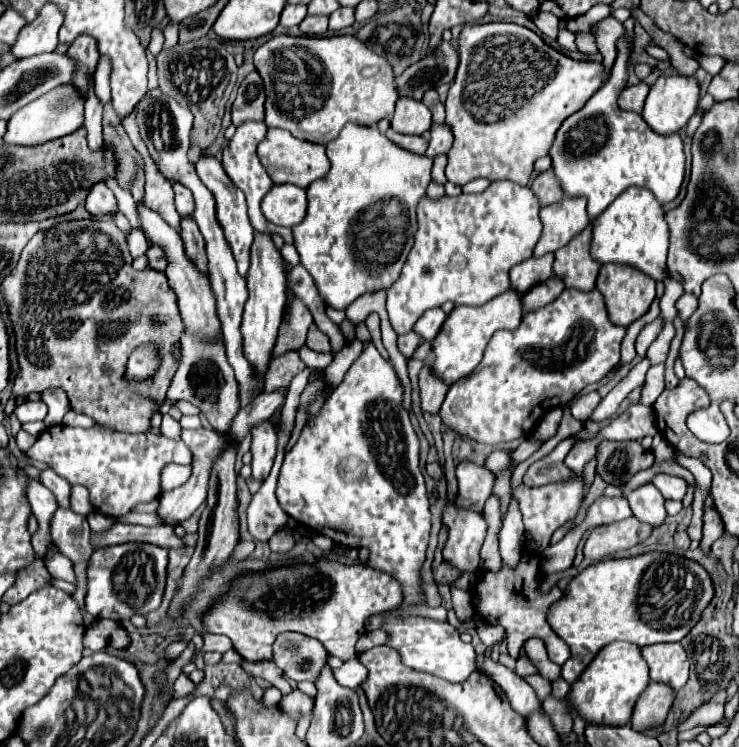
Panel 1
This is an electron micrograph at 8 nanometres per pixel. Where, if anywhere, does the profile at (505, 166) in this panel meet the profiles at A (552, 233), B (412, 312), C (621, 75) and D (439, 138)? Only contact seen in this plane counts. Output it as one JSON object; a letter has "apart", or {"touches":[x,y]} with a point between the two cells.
{"A":"apart","B":{"touches":[511,181]},"C":{"touches":[571,115]},"D":{"touches":[452,134]}}

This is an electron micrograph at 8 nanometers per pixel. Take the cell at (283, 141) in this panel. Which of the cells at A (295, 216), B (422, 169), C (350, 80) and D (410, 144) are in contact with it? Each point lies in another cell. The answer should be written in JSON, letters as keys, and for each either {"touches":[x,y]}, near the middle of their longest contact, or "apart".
{"A":{"touches":[290,183]},"B":{"touches":[327,170]},"C":{"touches":[297,137]},"D":"apart"}

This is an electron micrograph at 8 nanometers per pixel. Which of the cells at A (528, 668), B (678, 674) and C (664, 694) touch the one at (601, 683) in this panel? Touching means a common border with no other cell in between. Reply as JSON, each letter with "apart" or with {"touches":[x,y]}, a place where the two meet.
{"A":"apart","B":{"touches":[647,664]},"C":{"touches":[636,701]}}

